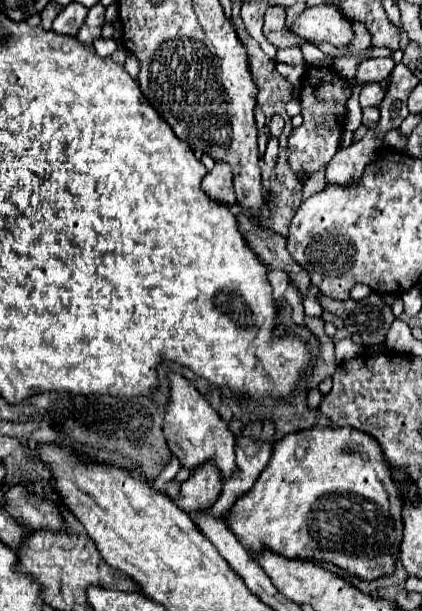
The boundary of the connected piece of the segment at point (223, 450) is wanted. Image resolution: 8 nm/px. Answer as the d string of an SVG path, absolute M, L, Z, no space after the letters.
M168 372L168 386L170 386L170 400L164 412L164 436L168 448L178 456L182 466L190 470L212 458L220 468L224 480L228 480L228 476L232 476L236 468L236 462L234 462L234 436L228 430L226 422L204 400L204 396L194 388L194 384L184 376Z

